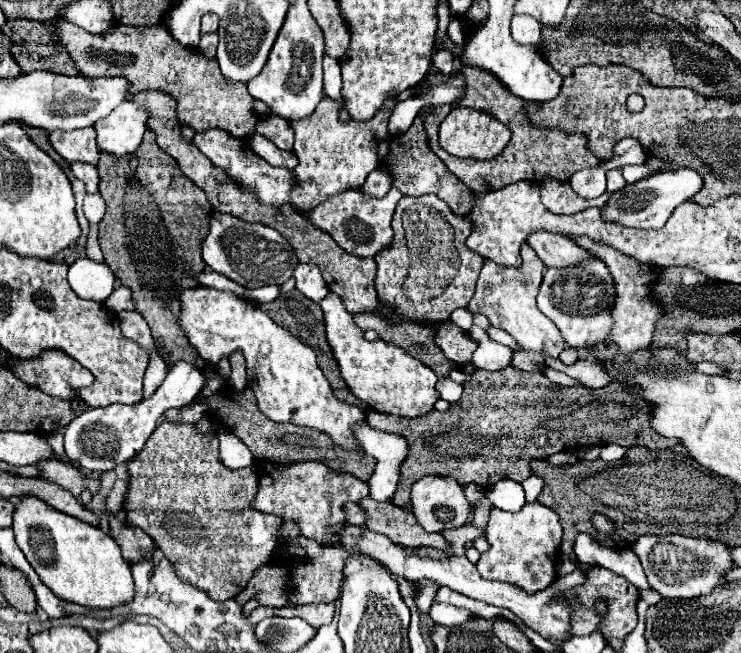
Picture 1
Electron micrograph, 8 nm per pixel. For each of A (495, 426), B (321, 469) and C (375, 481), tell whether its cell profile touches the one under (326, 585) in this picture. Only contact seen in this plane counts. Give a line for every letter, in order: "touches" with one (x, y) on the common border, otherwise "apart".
A: apart
B: touches (304, 535)
C: apart

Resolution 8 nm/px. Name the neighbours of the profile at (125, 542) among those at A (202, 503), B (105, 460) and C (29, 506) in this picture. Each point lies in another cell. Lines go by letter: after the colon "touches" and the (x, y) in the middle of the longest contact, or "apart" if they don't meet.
A: touches (141, 529)
B: apart
C: touches (120, 550)

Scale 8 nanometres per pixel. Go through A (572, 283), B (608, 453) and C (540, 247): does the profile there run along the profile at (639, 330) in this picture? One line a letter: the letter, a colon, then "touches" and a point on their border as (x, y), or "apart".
A: touches (614, 297)
B: apart
C: touches (584, 247)

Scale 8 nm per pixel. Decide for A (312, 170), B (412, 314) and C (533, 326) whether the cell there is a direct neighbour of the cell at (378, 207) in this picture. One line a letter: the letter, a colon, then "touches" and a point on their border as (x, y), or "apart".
A: touches (331, 195)
B: touches (391, 228)
C: apart

